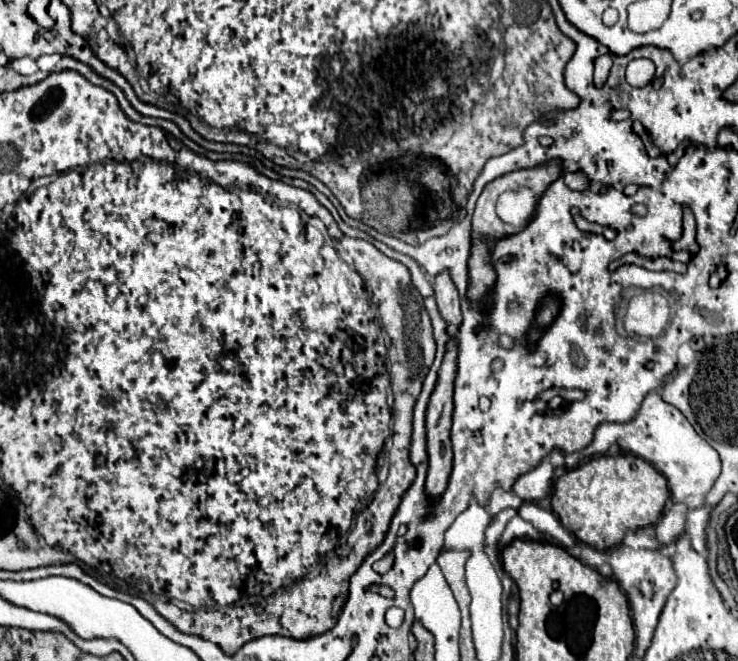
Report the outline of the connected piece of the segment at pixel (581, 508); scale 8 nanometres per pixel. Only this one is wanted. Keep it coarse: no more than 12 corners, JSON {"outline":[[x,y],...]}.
{"outline":[[635,455],[559,477],[551,503],[593,549],[653,525],[671,493]]}

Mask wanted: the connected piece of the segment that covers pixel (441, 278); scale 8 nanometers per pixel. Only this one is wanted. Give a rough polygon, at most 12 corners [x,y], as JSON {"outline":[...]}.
{"outline":[[449,273],[435,275],[435,299],[441,315],[457,331],[459,291]]}

